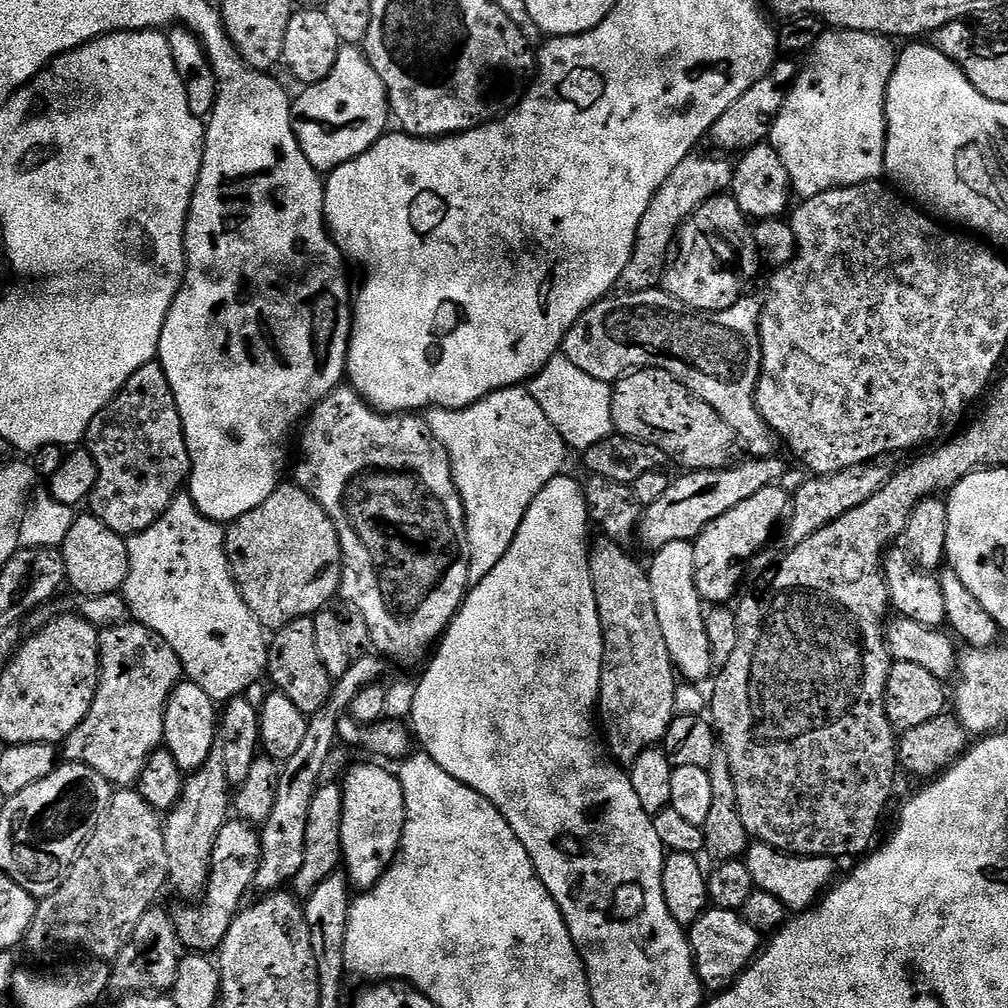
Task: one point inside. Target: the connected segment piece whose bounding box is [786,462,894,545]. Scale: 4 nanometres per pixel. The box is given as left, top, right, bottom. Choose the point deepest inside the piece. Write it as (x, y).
(824, 498)

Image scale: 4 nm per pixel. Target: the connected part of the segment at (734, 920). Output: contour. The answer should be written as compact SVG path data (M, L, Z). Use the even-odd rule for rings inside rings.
M709 907L708 911L702 913L695 922L687 929L688 944L692 948L692 961L696 963L696 973L700 976L700 981L704 983L705 989L709 993L719 994L732 987L732 983L738 979L744 969L756 959L762 948L762 933L754 930L744 920L740 912L731 912L721 908Z

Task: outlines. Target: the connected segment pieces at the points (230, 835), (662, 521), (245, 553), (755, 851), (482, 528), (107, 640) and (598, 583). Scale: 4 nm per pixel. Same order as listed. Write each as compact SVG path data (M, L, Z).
M229 818L222 826L222 830L218 830L218 838L214 838L214 848L212 857L210 858L210 866L208 867L208 886L204 889L201 908L192 908L196 906L184 906L179 913L175 913L176 934L180 937L181 945L185 949L191 950L193 953L208 954L210 950L219 949L220 944L226 938L226 930L230 930L230 926L234 922L237 912L241 911L242 903L240 899L247 894L256 882L256 870L260 861L260 833L253 825L239 819Z
M776 456L745 459L745 464L733 463L718 470L702 470L701 472L685 471L684 476L669 483L666 494L658 498L658 502L650 502L643 509L638 541L649 553L656 553L670 542L695 541L697 536L714 522L714 518L722 518L726 510L734 510L741 502L746 502L758 490L779 485L784 476L784 464Z
M285 482L277 483L274 494L270 494L270 498L266 498L266 502L262 502L262 506L250 510L246 514L242 514L242 518L231 521L231 523L227 525L224 533L224 550L234 582L238 586L238 590L242 594L246 606L250 606L254 618L258 618L258 622L266 630L275 630L286 626L292 620L297 620L303 616L315 617L316 613L325 611L325 609L331 605L328 603L330 603L332 599L334 601L337 599L340 590L340 578L342 576L342 570L344 569L338 534L330 517L318 506L316 499L309 495L308 492L302 490L299 484L295 482L289 482L289 484L284 483Z
M759 842L749 843L743 861L750 870L750 878L754 878L756 888L766 894L774 894L774 898L786 905L792 914L808 911L828 891L838 876L837 861L831 856L792 856Z
M524 386L492 392L468 408L430 408L423 413L423 417L428 429L450 458L452 477L464 507L468 539L468 583L474 585L482 582L482 578L486 578L486 574L498 566L506 550L510 550L510 542L514 542L514 534L518 534L518 526L522 526L522 518L526 518L530 502L538 498L538 490L542 490L546 482L565 471L564 459L570 452L562 434L554 430L542 406L534 402L531 391Z
M125 622L114 624L100 632L100 681L90 714L70 734L62 745L62 756L69 764L85 764L98 770L114 786L132 786L137 783L147 760L164 742L164 711L172 688L181 683L182 669L178 654L154 630L144 624Z
M600 538L590 548L588 565L590 578L594 582L594 598L598 602L598 618L602 622L604 639L604 661L600 679L600 699L598 701L598 724L606 741L611 759L621 766L631 766L638 754L647 748L657 747L668 733L676 716L674 694L678 683L678 673L673 667L669 650L663 640L658 617L654 610L654 597L645 565L631 560L615 540Z

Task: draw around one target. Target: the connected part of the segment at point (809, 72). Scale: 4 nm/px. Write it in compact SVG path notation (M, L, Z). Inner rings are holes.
M828 30L820 37L816 47L812 49L807 57L808 65L799 69L796 81L793 82L791 90L788 91L786 102L778 114L778 118L771 128L768 143L782 159L787 173L791 176L793 193L800 200L814 198L814 194L822 194L826 190L835 188L849 188L855 184L866 184L876 182L884 176L884 151L886 150L886 138L888 137L888 123L886 122L886 90L890 78L896 69L896 58L898 48L895 48L893 41L887 36L870 34L869 32L849 32L847 30Z

